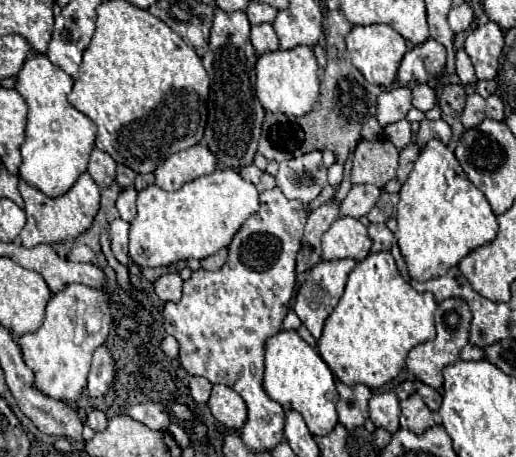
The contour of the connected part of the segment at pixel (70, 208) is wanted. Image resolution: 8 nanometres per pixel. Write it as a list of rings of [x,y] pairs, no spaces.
[[[82,173],[78,181],[72,185],[72,189],[60,197],[44,195],[42,191],[30,187],[22,177],[18,181],[18,191],[24,199],[24,209],[26,209],[26,225],[20,233],[20,243],[24,247],[36,247],[40,243],[54,245],[66,239],[76,239],[92,225],[94,215],[100,207],[100,187],[88,173]]]

